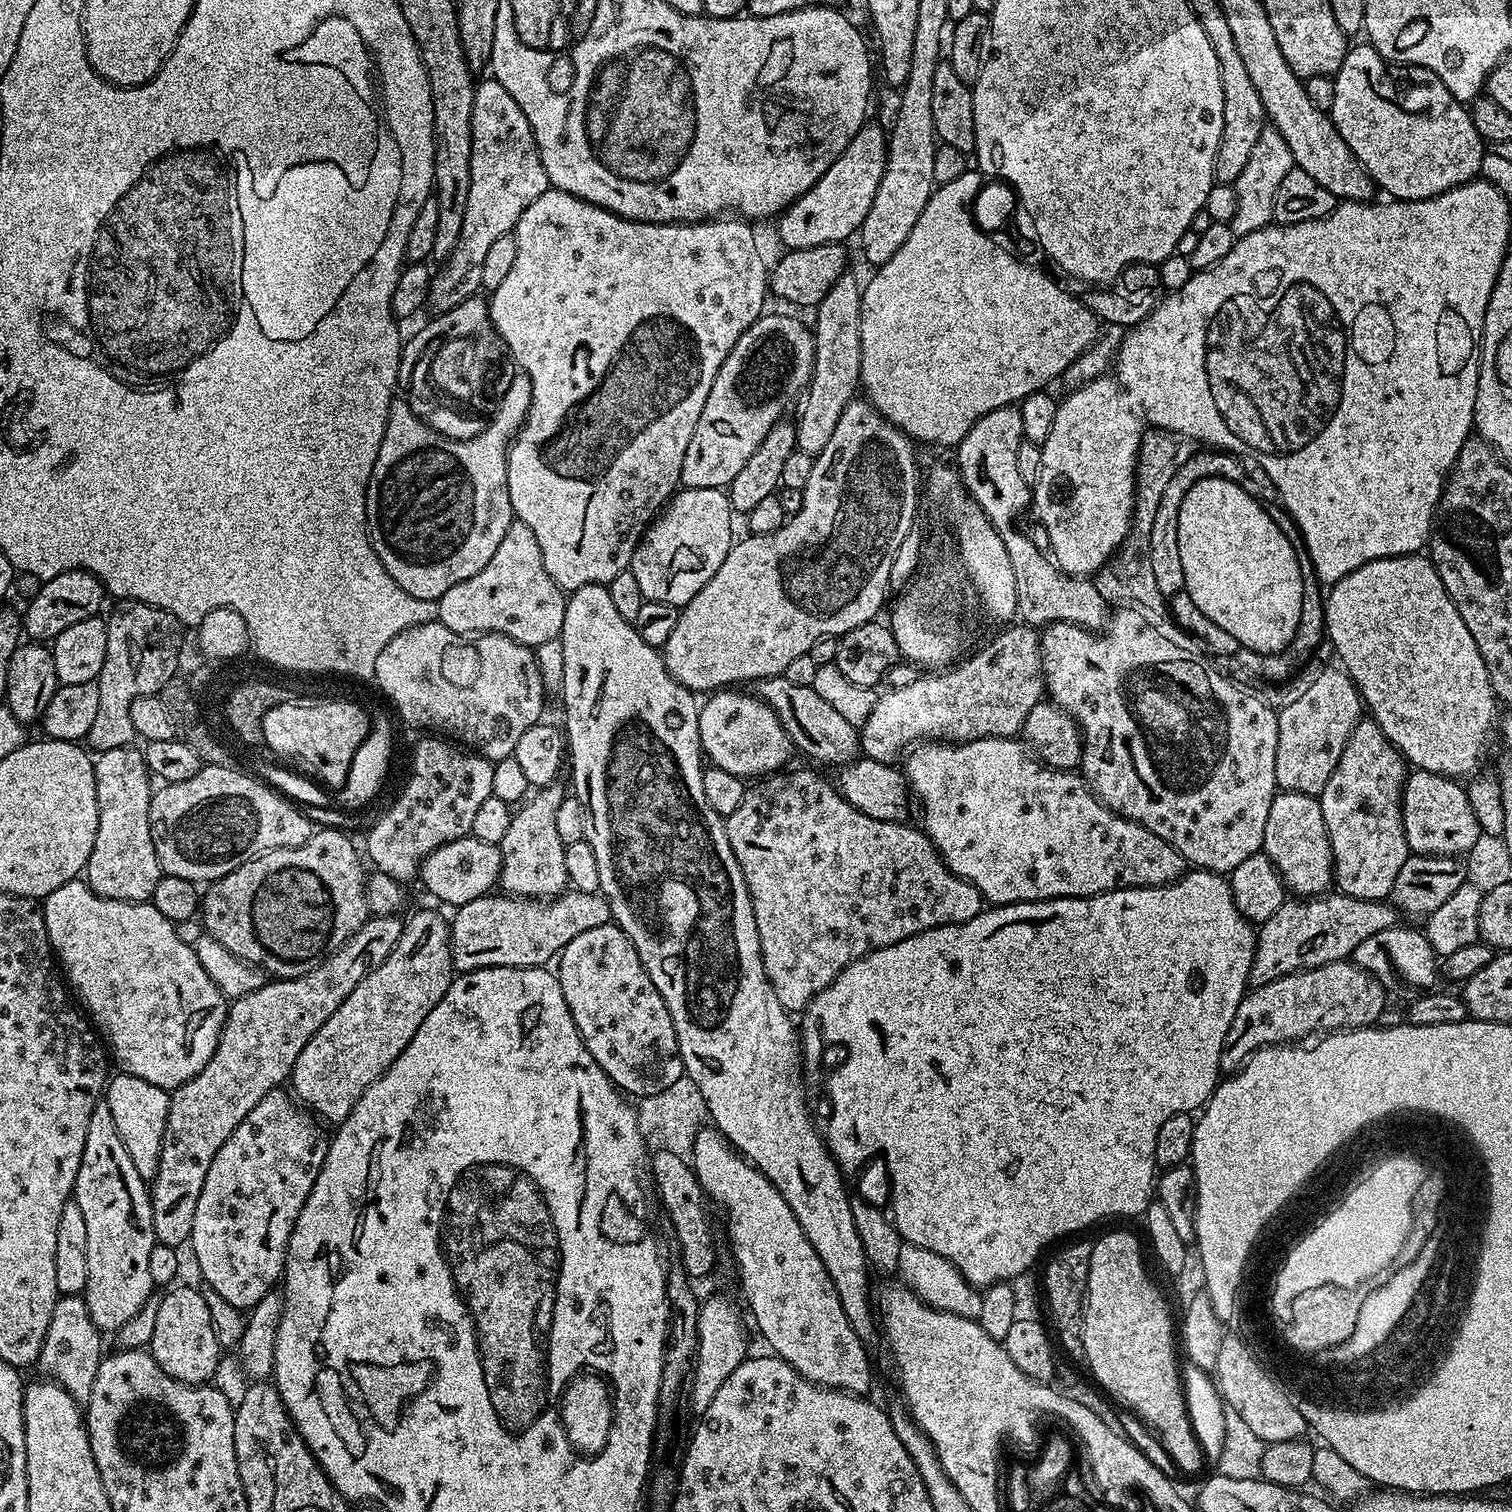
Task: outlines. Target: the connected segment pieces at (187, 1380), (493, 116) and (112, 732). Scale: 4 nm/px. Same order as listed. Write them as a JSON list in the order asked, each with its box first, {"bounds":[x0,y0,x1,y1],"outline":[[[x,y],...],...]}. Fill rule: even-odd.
[{"bounds":[150,1287,220,1384],"outline":[[[169,1287],[165,1291],[169,1292],[160,1296],[150,1351],[170,1378],[183,1384],[208,1384],[220,1368],[220,1340],[212,1325],[212,1308],[198,1289],[176,1287]]]},{"bounds":[427,78,550,314],"outline":[[[495,78],[480,80],[474,94],[474,114],[472,115],[472,153],[470,154],[470,198],[466,198],[466,218],[462,218],[462,232],[458,234],[455,250],[443,261],[441,272],[432,277],[428,290],[427,307],[439,314],[446,310],[454,310],[466,298],[477,295],[481,291],[482,261],[490,250],[490,245],[497,238],[509,235],[515,229],[522,214],[550,185],[548,175],[542,166],[540,151],[536,145],[534,134],[530,130],[530,122],[526,122],[526,114],[522,114],[522,106],[510,98],[510,90],[502,86]]]},{"bounds":[87,602,186,753],"outline":[[[135,602],[124,606],[121,612],[107,617],[106,662],[95,682],[98,686],[98,714],[90,726],[87,743],[96,747],[97,753],[118,750],[137,743],[134,730],[132,704],[140,696],[163,693],[170,678],[181,667],[179,650],[186,635],[185,625],[165,608]]]}]

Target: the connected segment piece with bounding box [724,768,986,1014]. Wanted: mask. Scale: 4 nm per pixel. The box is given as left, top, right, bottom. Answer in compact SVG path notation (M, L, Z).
M808 768L788 771L774 772L749 783L744 789L744 797L738 805L738 810L734 810L734 814L726 818L724 829L730 842L730 850L734 850L734 858L742 870L754 906L754 922L758 926L758 942L762 950L766 978L774 994L778 994L778 1002L782 1002L782 1006L787 1008L789 1013L796 1014L807 1008L810 1001L822 989L830 986L834 978L838 978L842 969L853 964L858 958L862 958L867 952L873 952L882 946L894 946L894 942L902 942L902 938L910 938L931 928L966 922L984 911L986 901L973 884L958 878L948 869L944 859L919 827L911 828L908 822L870 818L870 814L862 814L862 810L850 806L850 802L846 802L846 798L833 781L831 784L826 777L819 776Z

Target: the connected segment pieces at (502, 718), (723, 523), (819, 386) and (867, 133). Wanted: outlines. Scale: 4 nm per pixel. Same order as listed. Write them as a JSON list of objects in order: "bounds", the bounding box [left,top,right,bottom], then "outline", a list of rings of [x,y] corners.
[{"bounds":[378,622,546,762],"outline":[[[433,622],[402,630],[402,634],[390,638],[386,646],[388,652],[384,652],[378,662],[379,691],[392,699],[397,714],[408,724],[429,724],[432,728],[441,728],[449,732],[444,734],[457,736],[452,738],[495,762],[513,755],[518,738],[522,738],[530,726],[541,723],[546,693],[540,661],[536,659],[533,649],[519,644],[514,638],[500,632],[486,632],[475,638],[465,638],[452,632],[445,624]]]},{"bounds":[630,488,732,609],"outline":[[[684,488],[677,491],[663,511],[644,529],[640,543],[632,552],[630,570],[638,582],[638,587],[642,589],[645,600],[666,602],[679,609],[688,604],[690,598],[694,598],[694,594],[698,594],[698,590],[702,590],[702,586],[706,586],[706,582],[714,578],[718,566],[722,566],[726,554],[732,549],[732,519],[732,504],[728,501],[725,489]]]},{"bounds":[795,274,862,458],"outline":[[[845,274],[826,290],[826,298],[814,309],[816,326],[814,337],[816,353],[813,358],[811,380],[802,396],[804,405],[800,408],[800,417],[795,417],[796,446],[799,451],[810,454],[813,458],[830,443],[838,418],[842,410],[857,399],[861,387],[862,370],[862,291],[861,281],[856,281],[851,274]]]},{"bounds":[778,122,888,249],"outline":[[[866,122],[850,138],[850,146],[842,150],[842,154],[814,182],[806,194],[784,209],[778,217],[780,223],[780,240],[785,249],[809,248],[847,241],[847,236],[855,237],[860,231],[866,213],[870,211],[870,202],[874,202],[874,194],[878,194],[878,182],[882,182],[882,174],[886,170],[886,154],[888,138],[885,129],[876,122]]]}]

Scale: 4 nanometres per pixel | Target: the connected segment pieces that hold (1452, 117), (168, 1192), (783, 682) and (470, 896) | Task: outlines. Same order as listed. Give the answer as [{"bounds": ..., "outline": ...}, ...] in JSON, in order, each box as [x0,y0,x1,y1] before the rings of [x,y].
[{"bounds":[1330,42,1485,200],"outline":[[[1367,42],[1349,47],[1334,77],[1334,102],[1330,109],[1332,125],[1342,134],[1346,146],[1370,174],[1381,193],[1398,200],[1429,200],[1451,188],[1480,176],[1485,141],[1474,130],[1471,111],[1446,90],[1442,78],[1422,66],[1389,62]]]},{"bounds":[150,915,404,1250],"outline":[[[399,915],[375,916],[368,919],[356,933],[345,942],[335,954],[310,970],[306,976],[293,980],[269,979],[258,990],[233,999],[228,1005],[228,1017],[220,1035],[218,1046],[214,1050],[214,1058],[206,1062],[206,1066],[190,1082],[171,1093],[168,1102],[168,1117],[164,1131],[164,1145],[156,1177],[150,1182],[152,1198],[152,1217],[154,1218],[154,1234],[157,1241],[177,1250],[183,1249],[191,1241],[194,1230],[194,1210],[198,1207],[198,1194],[202,1194],[202,1182],[206,1182],[206,1170],[210,1170],[210,1162],[214,1162],[214,1154],[222,1150],[222,1142],[234,1134],[234,1129],[266,1094],[281,1087],[291,1077],[294,1062],[298,1062],[298,1054],[314,1038],[314,1034],[350,998],[350,990],[370,974],[398,946],[398,938],[402,938],[404,920]]]},{"bounds":[755,675,861,766],"outline":[[[783,675],[759,681],[755,688],[755,695],[778,714],[778,722],[782,722],[793,745],[799,751],[801,748],[810,759],[843,766],[861,755],[857,725],[846,722],[846,718],[842,718],[842,714],[838,714],[838,710],[834,710],[834,706],[830,706],[826,698],[821,698],[812,686],[798,686]]]},{"bounds":[418,834,502,906],"outline":[[[469,834],[458,838],[454,842],[446,842],[442,846],[438,846],[438,850],[431,852],[430,855],[420,863],[418,880],[419,883],[424,883],[425,890],[428,891],[434,899],[441,900],[444,904],[452,904],[451,906],[459,906],[466,902],[474,902],[474,898],[478,898],[479,896],[489,895],[489,893],[497,887],[501,870],[502,854],[500,853],[499,844],[482,842],[477,836]]]}]

